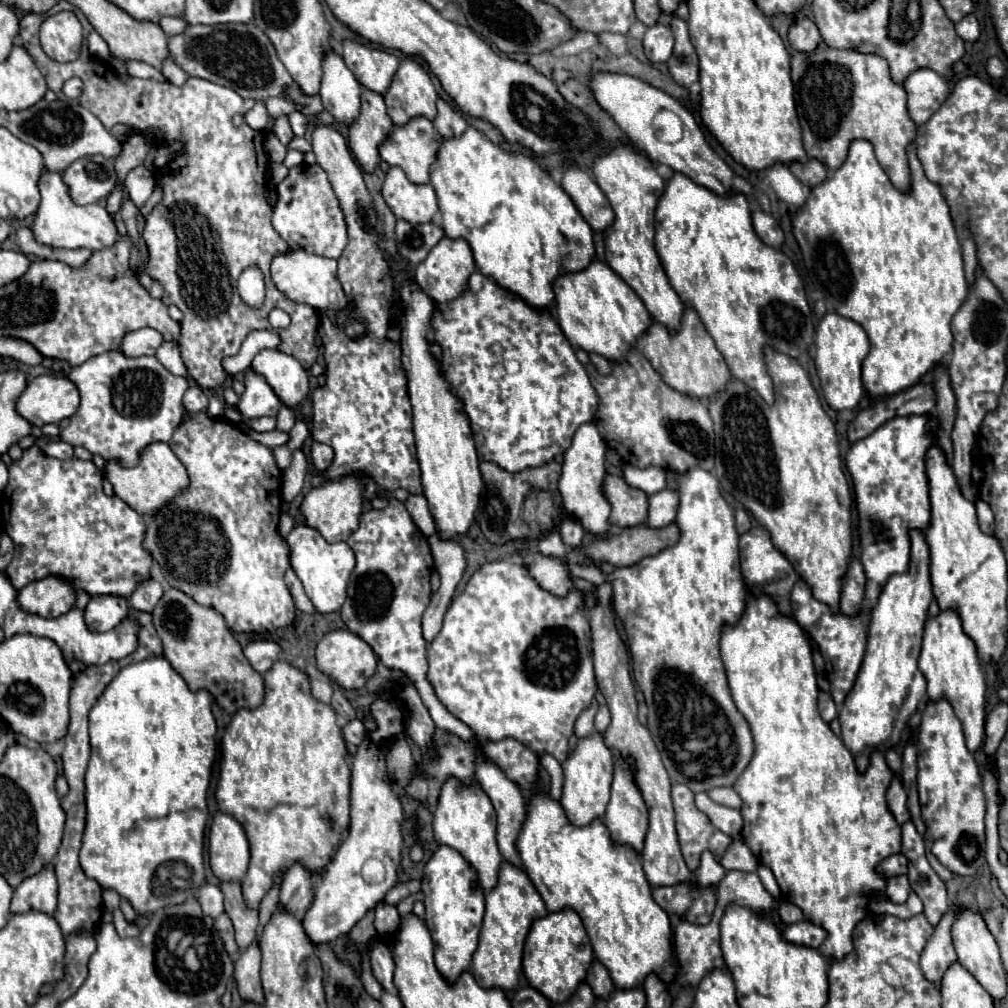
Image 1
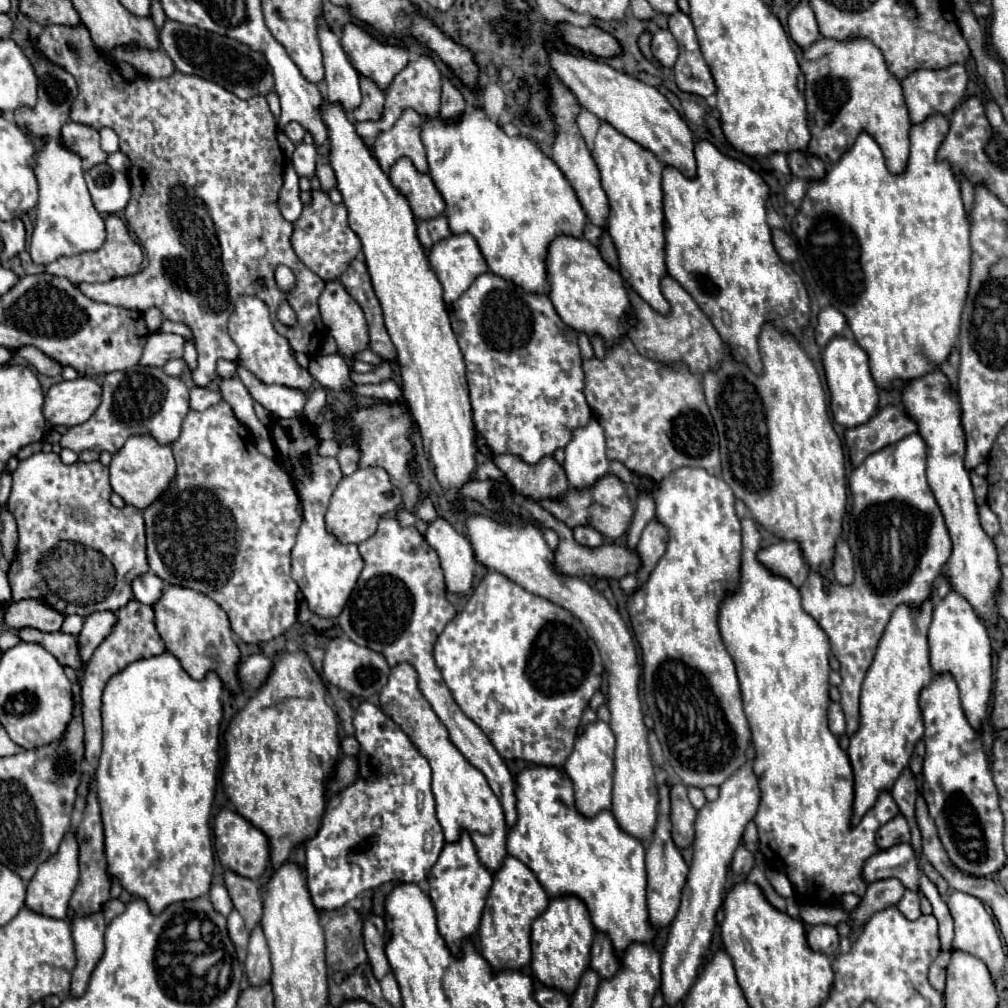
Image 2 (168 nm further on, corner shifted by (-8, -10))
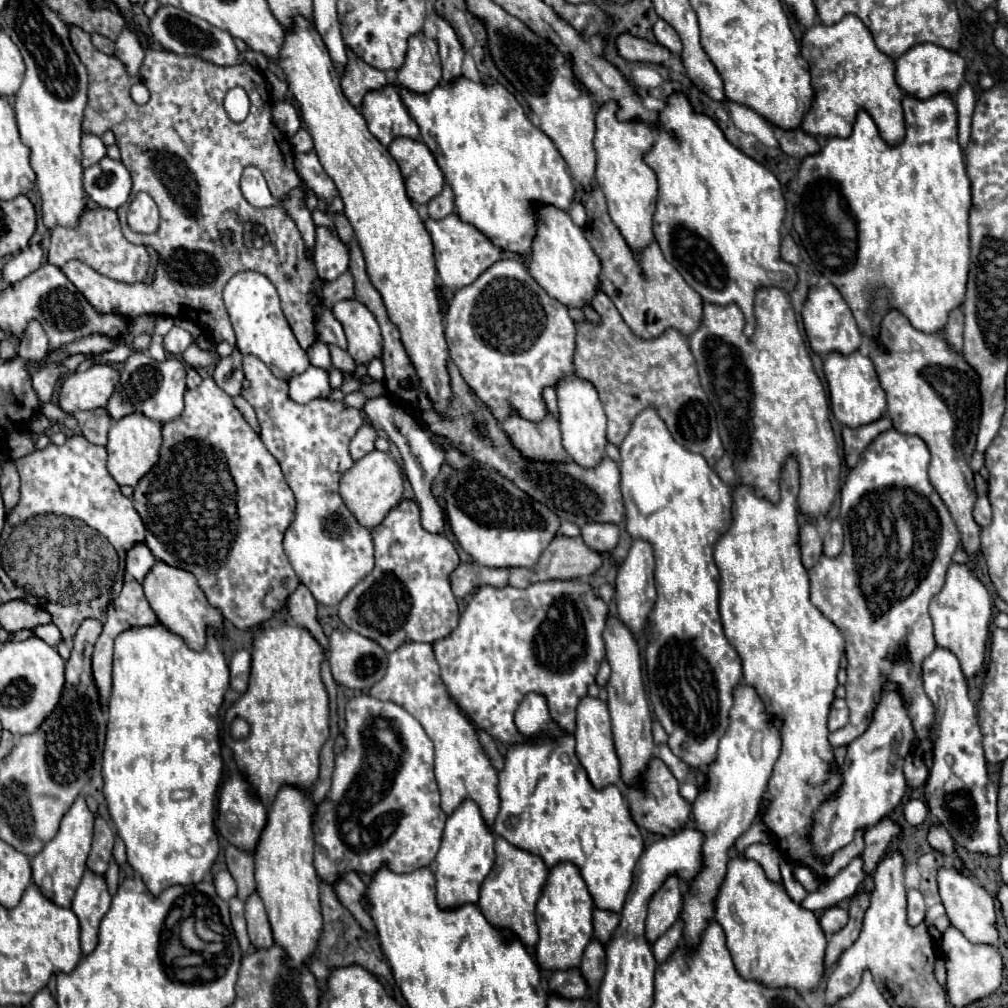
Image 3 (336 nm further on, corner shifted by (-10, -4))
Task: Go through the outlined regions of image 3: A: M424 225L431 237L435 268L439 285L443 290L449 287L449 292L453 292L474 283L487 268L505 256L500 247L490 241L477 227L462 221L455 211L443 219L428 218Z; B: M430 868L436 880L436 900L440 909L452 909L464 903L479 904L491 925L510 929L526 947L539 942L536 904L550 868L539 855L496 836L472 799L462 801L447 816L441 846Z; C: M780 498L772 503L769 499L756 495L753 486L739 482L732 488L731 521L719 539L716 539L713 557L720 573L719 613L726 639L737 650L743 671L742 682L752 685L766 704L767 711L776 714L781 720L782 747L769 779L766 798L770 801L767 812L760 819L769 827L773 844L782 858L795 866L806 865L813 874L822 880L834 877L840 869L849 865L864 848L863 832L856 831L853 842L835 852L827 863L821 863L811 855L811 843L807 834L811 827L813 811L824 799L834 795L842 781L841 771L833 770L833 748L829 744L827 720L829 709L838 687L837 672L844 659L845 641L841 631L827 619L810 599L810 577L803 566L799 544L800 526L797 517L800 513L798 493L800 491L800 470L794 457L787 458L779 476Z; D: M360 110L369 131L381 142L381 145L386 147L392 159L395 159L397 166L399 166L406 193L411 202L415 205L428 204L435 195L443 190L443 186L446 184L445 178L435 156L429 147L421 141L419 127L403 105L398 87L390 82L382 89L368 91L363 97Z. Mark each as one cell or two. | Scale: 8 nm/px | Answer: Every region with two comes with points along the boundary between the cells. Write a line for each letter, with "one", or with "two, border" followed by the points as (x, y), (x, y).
A: one
B: two, border (496, 836), (493, 842), (495, 857), (492, 866), (480, 885), (478, 903)
C: one
D: two, border (419, 138), (397, 136), (387, 147)

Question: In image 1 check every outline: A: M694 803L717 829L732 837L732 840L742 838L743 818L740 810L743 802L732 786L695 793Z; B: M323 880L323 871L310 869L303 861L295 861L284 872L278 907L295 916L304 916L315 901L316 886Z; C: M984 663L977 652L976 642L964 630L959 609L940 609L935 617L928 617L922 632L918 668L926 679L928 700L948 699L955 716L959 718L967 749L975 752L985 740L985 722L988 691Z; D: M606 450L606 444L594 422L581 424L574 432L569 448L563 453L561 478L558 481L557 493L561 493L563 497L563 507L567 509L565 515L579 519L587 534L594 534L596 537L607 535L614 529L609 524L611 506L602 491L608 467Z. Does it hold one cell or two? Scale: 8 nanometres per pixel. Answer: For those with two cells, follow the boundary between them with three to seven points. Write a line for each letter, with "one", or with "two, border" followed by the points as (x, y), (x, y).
A: two, border (706, 791), (706, 794), (716, 802), (739, 811)
B: one
C: one
D: one

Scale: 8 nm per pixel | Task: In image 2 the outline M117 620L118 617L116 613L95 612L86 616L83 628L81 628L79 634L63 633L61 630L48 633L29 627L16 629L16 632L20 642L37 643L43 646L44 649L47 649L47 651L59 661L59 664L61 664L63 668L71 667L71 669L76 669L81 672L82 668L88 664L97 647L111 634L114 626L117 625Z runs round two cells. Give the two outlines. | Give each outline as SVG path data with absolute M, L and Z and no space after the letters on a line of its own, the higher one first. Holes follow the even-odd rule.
M95 612L86 616L83 628L78 634L79 656L83 664L88 664L97 647L117 625L117 620L117 614L113 612Z
M29 627L16 629L16 632L20 642L37 643L43 646L63 668L71 667L79 672L84 668L85 664L79 656L78 634L63 633L61 630L48 633Z

